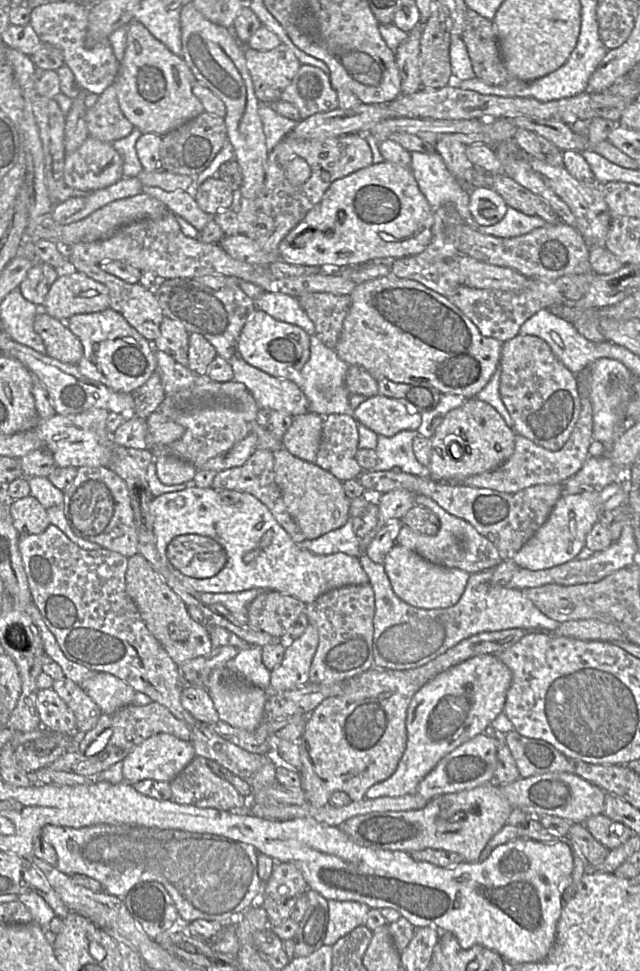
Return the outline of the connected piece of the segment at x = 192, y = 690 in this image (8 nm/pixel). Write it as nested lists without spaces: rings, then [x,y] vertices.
[[[184,686],[181,704],[194,718],[205,724],[220,720],[209,692],[203,687]]]

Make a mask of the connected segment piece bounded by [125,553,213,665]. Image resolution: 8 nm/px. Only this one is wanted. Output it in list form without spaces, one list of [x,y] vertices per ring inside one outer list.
[[[141,554],[128,557],[125,582],[126,591],[136,604],[146,627],[177,665],[205,656],[213,650],[206,624],[197,623],[191,618],[186,604]]]

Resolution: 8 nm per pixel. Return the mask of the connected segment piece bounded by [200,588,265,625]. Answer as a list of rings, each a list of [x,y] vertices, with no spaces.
[[[253,588],[240,592],[229,593],[202,593],[201,602],[206,606],[222,604],[232,614],[235,625],[244,625],[248,622],[248,607],[250,603],[264,590]]]

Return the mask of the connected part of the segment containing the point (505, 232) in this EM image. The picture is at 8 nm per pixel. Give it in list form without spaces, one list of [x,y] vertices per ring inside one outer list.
[[[511,207],[507,208],[504,217],[492,226],[479,226],[469,224],[469,227],[485,235],[500,238],[513,238],[527,234],[535,229],[548,225],[538,216],[529,216]]]

